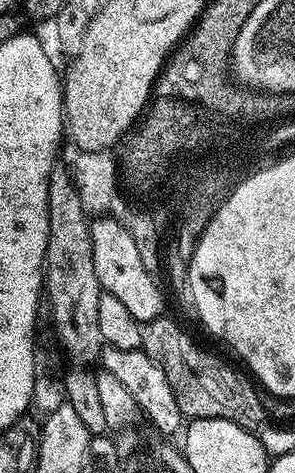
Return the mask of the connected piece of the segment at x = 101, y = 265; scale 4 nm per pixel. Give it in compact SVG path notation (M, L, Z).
M104 215L91 221L91 242L93 243L93 267L102 292L121 299L129 315L141 323L164 316L163 293L154 281L152 270L142 262L137 243L130 228L119 224L111 216Z

